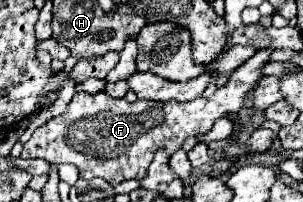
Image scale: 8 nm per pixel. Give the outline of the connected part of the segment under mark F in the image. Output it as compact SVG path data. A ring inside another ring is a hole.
M258 50L248 62L236 68L230 80L210 98L200 96L190 102L136 100L130 104L124 98L108 96L105 91L94 96L84 91L76 92L62 116L52 118L32 134L24 144L22 158L44 158L50 164L74 164L80 170L80 178L104 178L112 186L130 178L142 180L160 146L174 154L182 148L186 138L210 132L218 118L240 114L244 96L254 90L264 76L262 68L270 62L270 54L272 50Z

